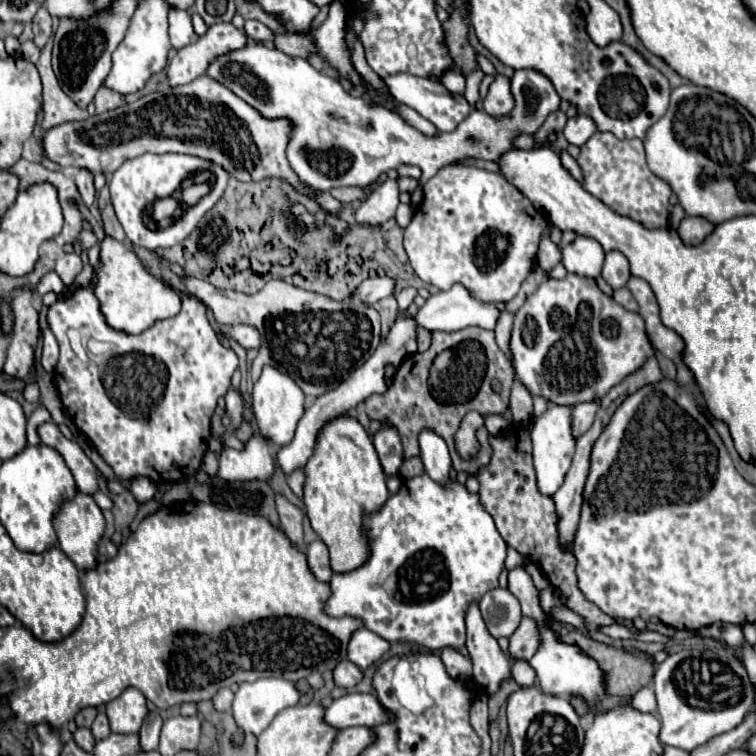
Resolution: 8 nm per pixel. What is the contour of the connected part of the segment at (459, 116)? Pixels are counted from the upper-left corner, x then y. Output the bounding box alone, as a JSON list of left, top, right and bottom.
[384,72,472,132]

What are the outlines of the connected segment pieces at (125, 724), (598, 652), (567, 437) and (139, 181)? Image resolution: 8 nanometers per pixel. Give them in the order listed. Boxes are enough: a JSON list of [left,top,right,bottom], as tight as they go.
[[106,688,148,734],[560,630,654,698],[530,404,576,496],[110,154,228,250]]

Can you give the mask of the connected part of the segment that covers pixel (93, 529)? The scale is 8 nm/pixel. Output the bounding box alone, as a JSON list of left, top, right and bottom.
[54,492,106,572]

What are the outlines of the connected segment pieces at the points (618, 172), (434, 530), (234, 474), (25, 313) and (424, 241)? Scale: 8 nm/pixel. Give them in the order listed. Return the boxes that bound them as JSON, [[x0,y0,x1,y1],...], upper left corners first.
[[578,132,672,228],[324,474,506,652],[218,434,274,482],[4,290,40,380],[404,164,548,304]]

